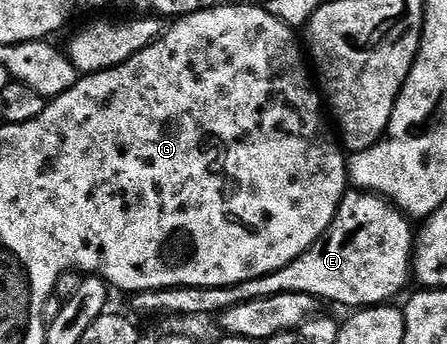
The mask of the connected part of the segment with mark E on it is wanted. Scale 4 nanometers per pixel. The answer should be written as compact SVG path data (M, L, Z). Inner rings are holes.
M349 189L342 197L337 216L328 229L295 262L288 263L283 269L234 287L174 287L164 291L143 291L132 296L133 303L141 311L171 311L183 315L203 315L207 311L220 313L240 303L283 293L307 293L326 304L342 303L345 307L351 307L349 309L385 305L396 300L393 298L411 283L411 264L415 250L415 227L412 225L405 212L397 210L388 199L360 189Z

